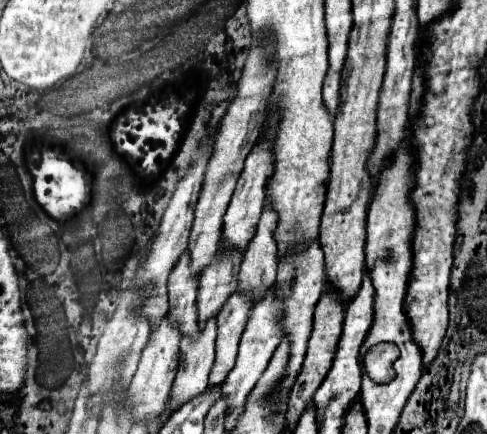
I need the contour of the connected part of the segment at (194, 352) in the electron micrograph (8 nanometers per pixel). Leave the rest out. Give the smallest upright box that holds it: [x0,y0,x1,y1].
[172,315,218,411]

